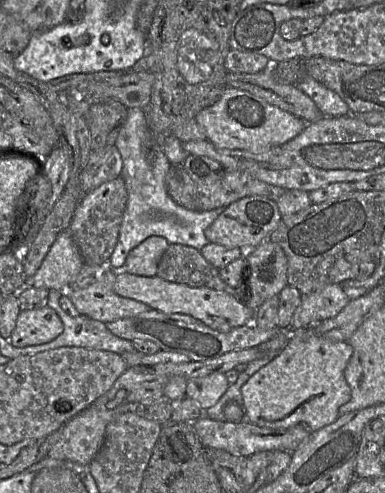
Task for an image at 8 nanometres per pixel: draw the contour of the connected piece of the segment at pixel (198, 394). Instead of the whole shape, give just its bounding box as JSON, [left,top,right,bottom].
[186,373,229,411]

